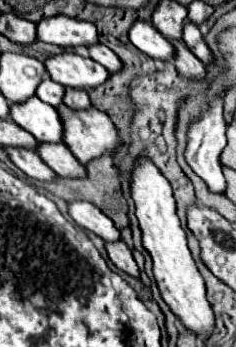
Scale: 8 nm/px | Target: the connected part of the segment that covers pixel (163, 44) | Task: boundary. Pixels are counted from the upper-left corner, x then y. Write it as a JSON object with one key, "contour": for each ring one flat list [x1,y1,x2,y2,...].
{"contour":[[137,21,129,31,129,39,139,51,147,53,155,61,173,61,173,57,177,55,173,43,167,37,163,37,151,23]]}

